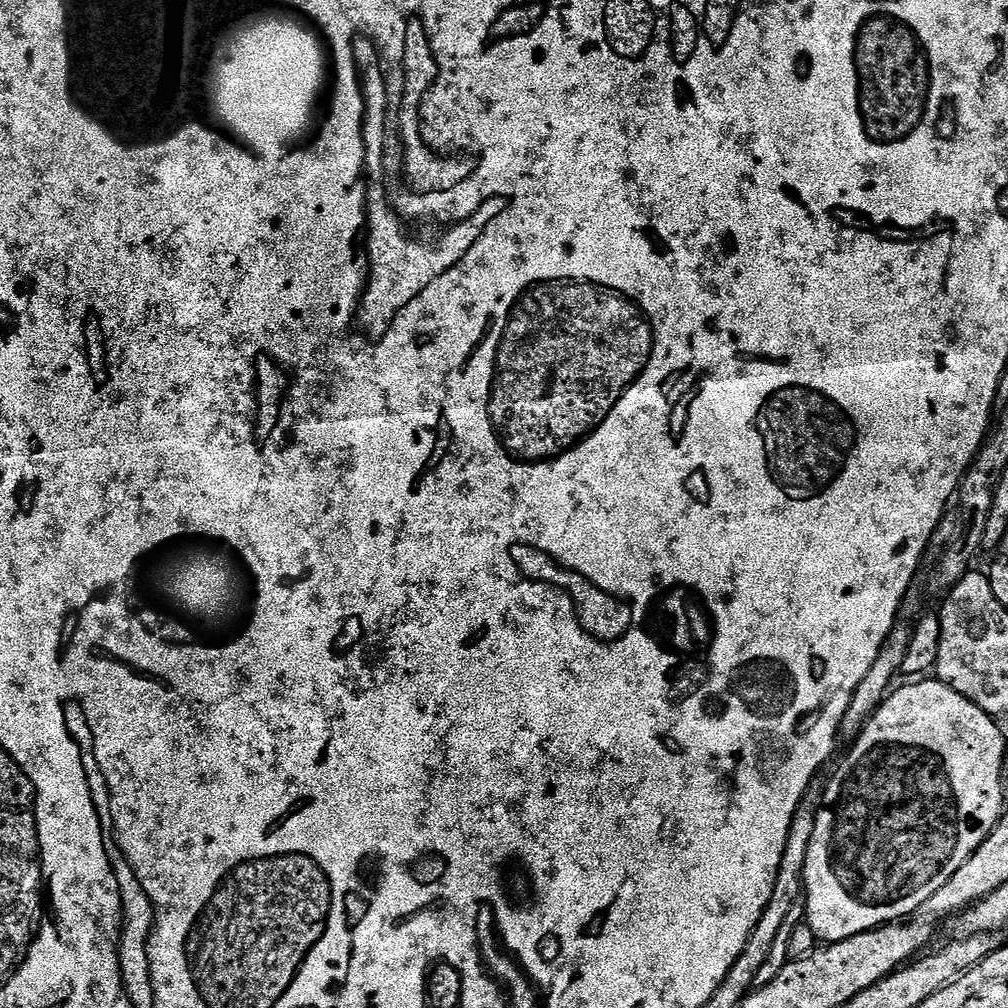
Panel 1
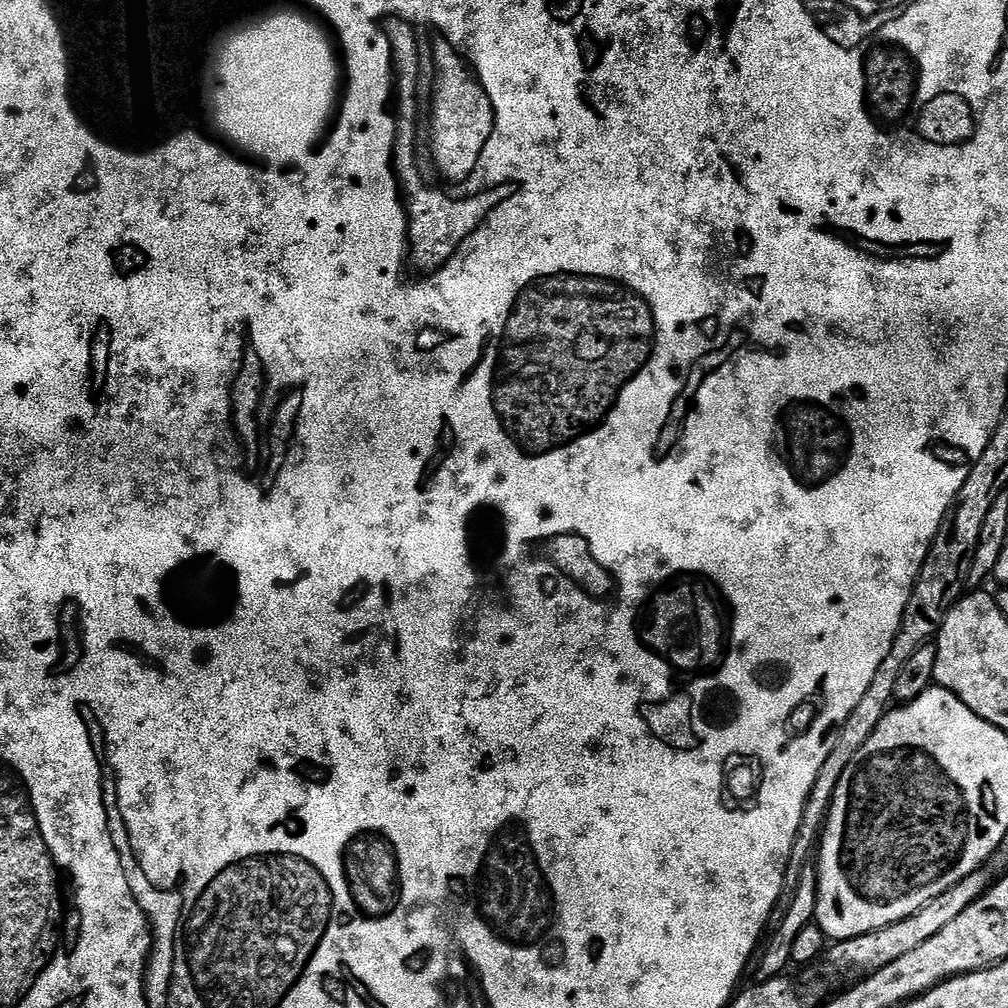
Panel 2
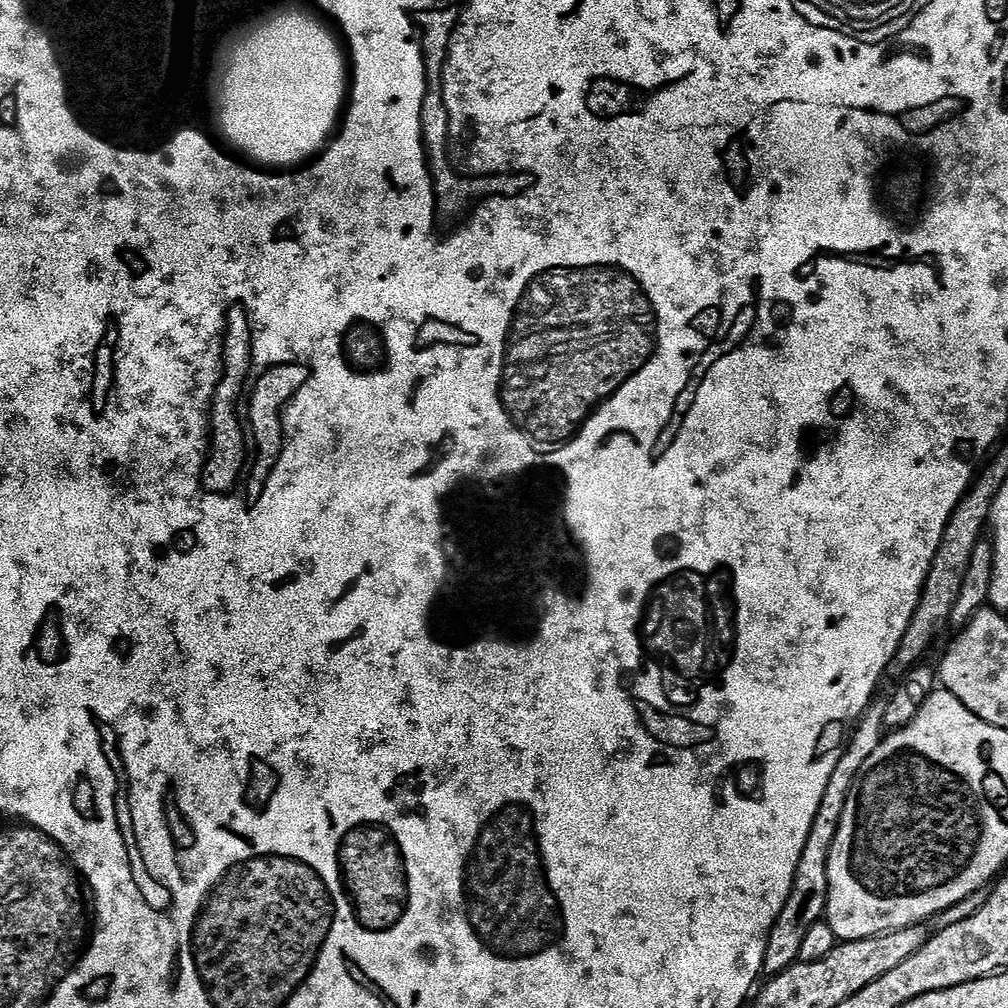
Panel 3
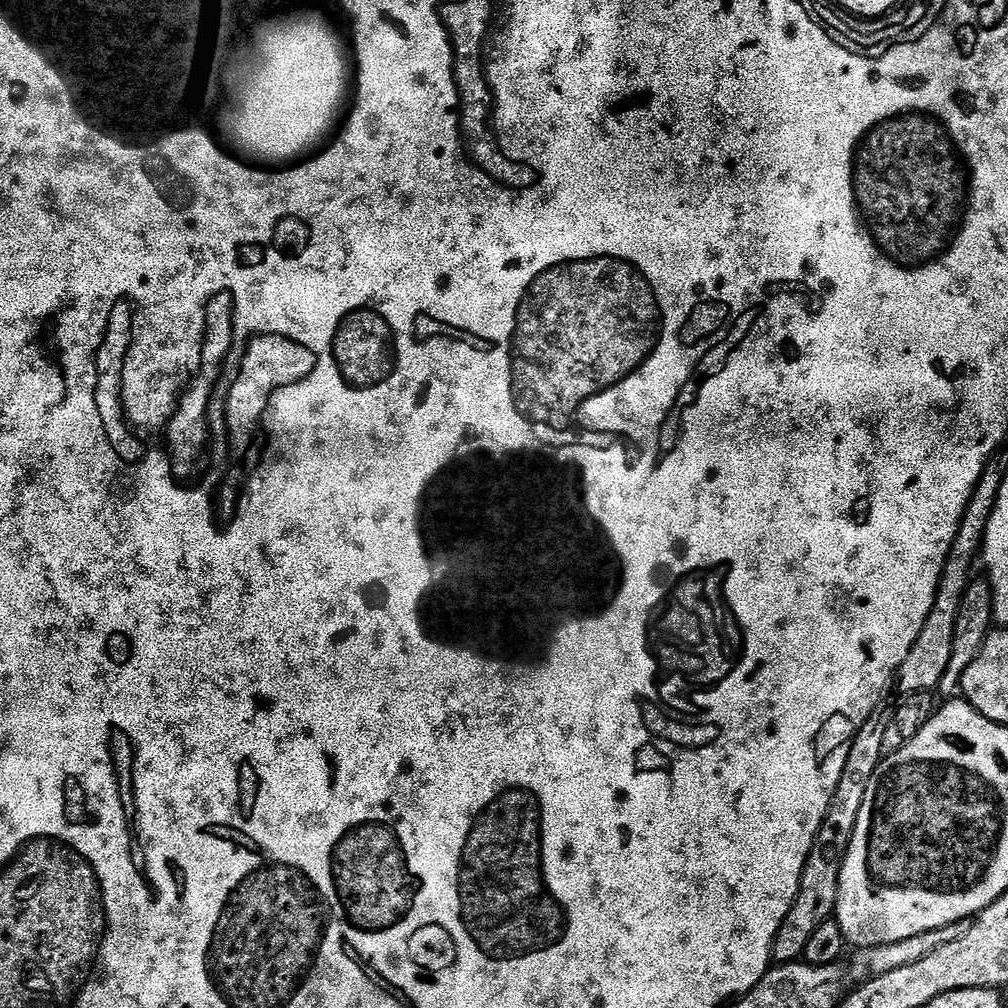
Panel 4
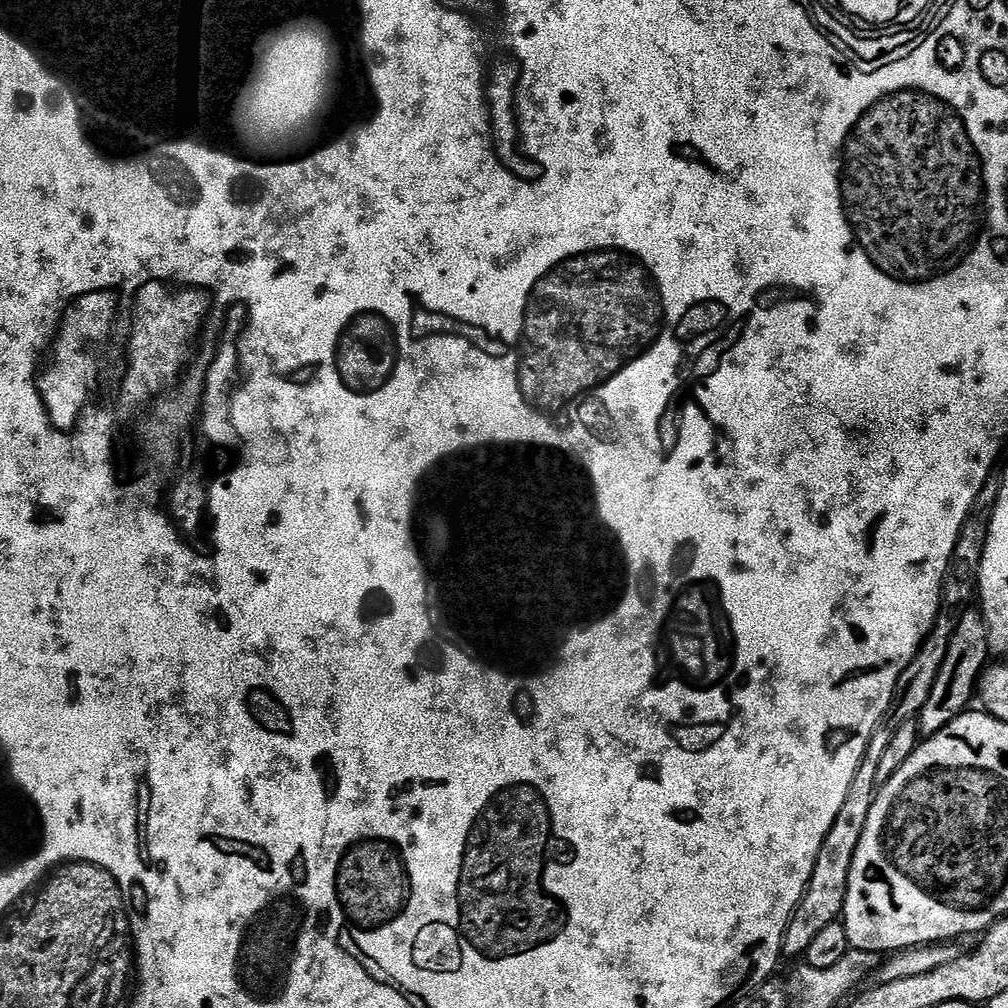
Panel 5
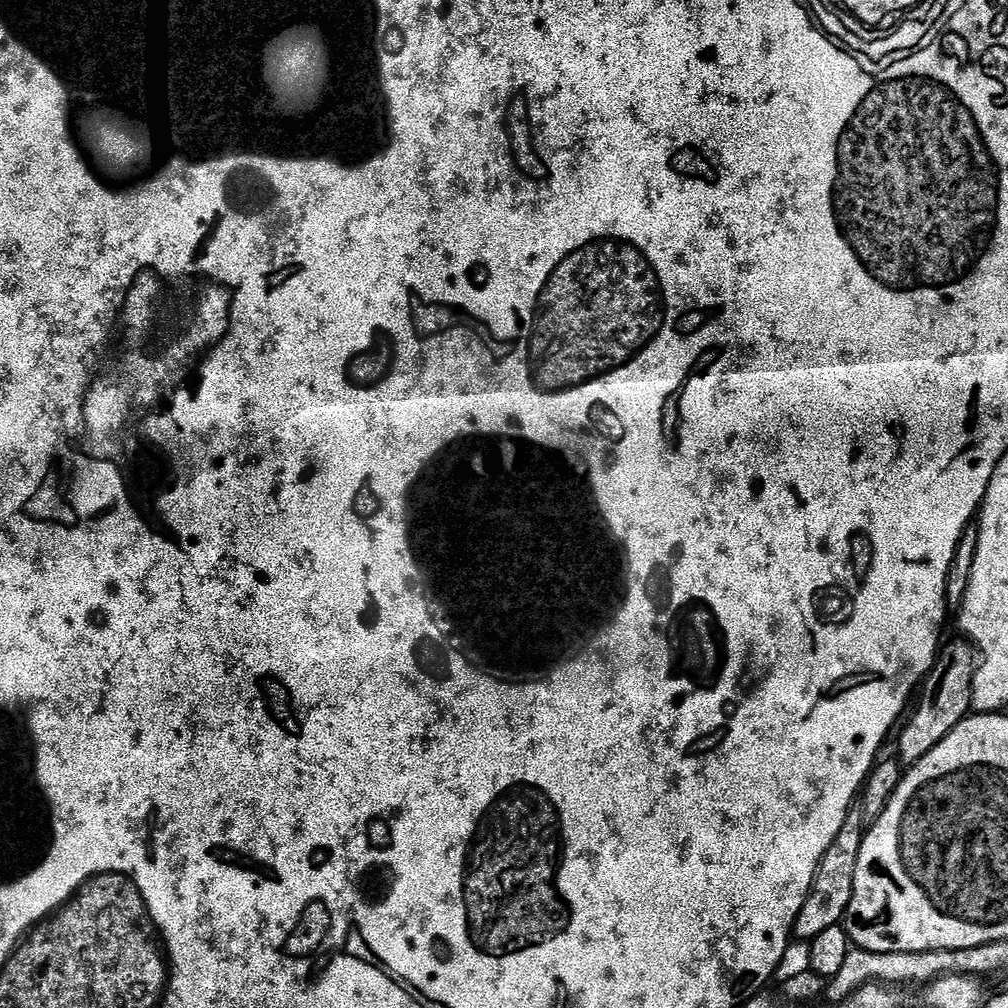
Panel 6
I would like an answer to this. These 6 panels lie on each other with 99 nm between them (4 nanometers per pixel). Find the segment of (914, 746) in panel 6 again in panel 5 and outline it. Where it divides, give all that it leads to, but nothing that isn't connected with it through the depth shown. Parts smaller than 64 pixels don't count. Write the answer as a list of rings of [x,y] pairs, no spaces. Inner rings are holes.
[[[970,610],[956,620],[954,638],[950,638],[950,650],[946,650],[946,662],[942,662],[942,670],[938,670],[938,678],[934,681],[934,690],[930,690],[930,699],[920,711],[918,723],[925,737],[934,735],[954,722],[954,718],[969,711],[971,704],[968,703],[977,695],[981,676],[989,667],[988,656],[990,657],[990,645],[984,613]]]

